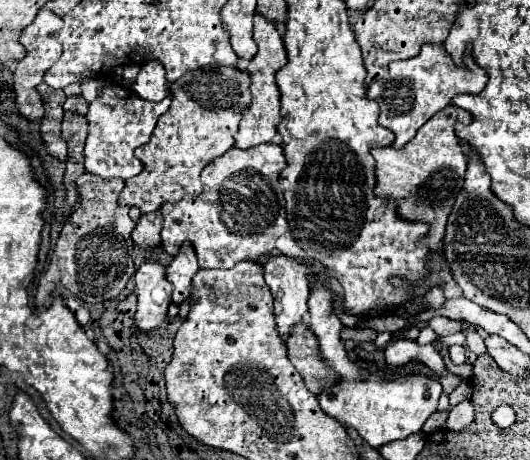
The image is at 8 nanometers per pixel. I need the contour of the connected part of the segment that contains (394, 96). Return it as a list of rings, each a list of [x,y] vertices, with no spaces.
[[[422,45],[420,53],[406,61],[392,61],[388,77],[374,81],[368,87],[368,95],[380,103],[380,125],[394,131],[396,141],[394,149],[402,149],[416,131],[438,111],[452,103],[454,95],[482,93],[486,87],[486,71],[480,69],[472,61],[464,61],[464,65],[456,65],[452,57],[446,53],[444,45]]]

